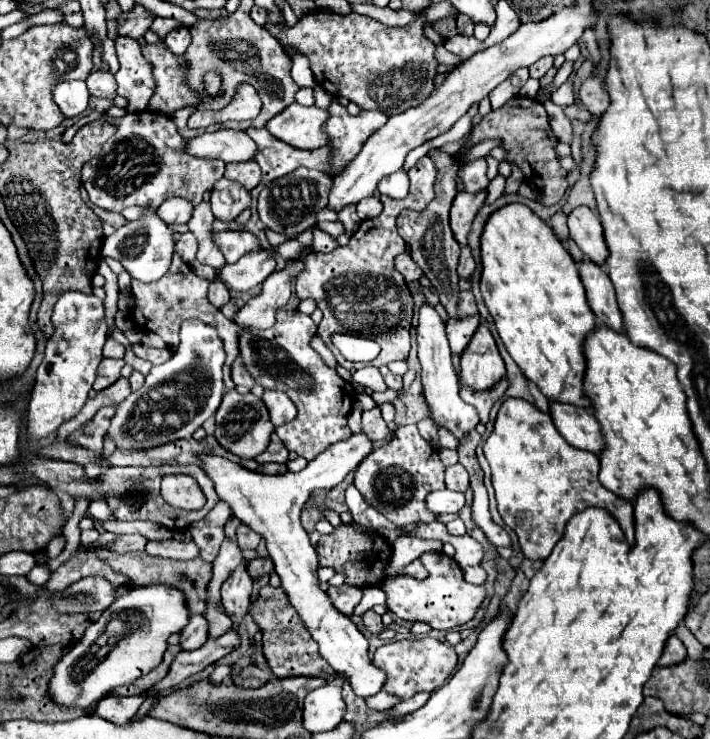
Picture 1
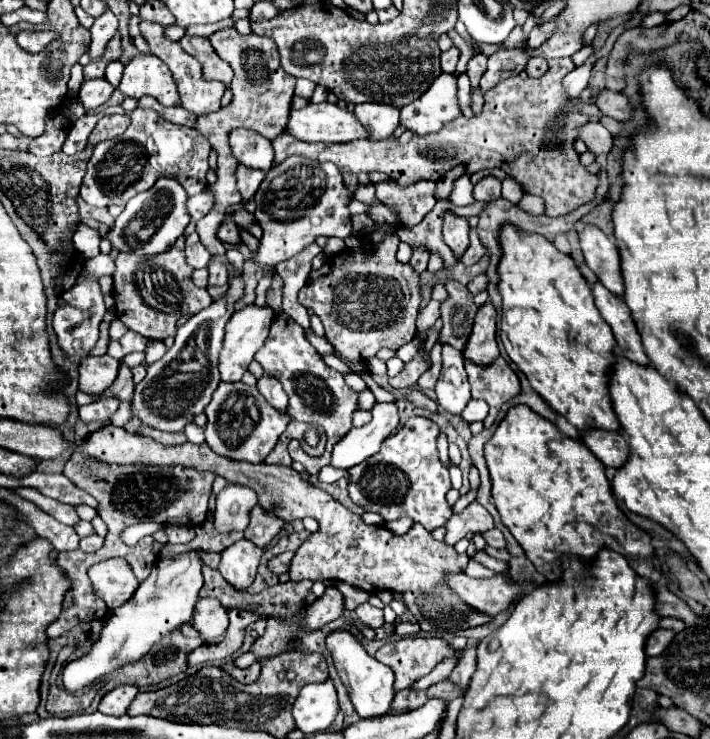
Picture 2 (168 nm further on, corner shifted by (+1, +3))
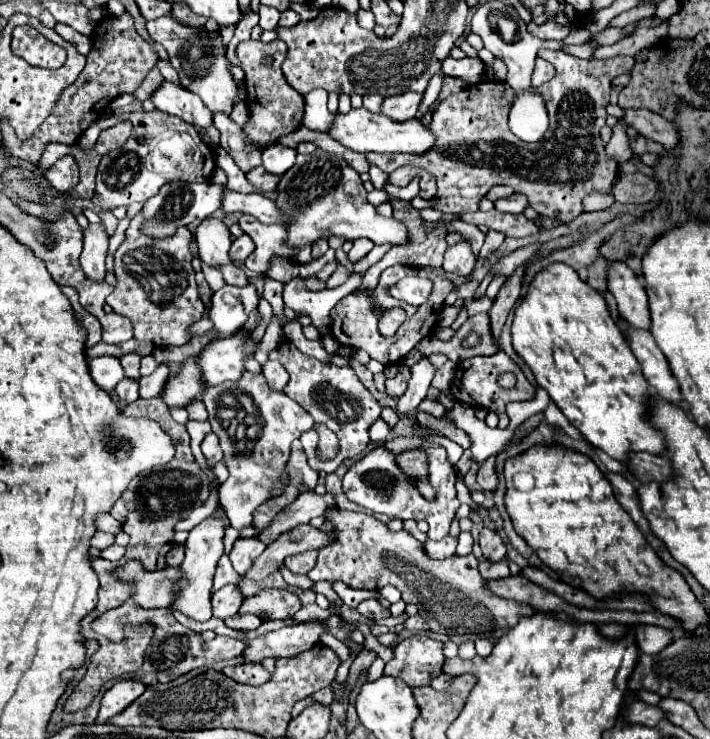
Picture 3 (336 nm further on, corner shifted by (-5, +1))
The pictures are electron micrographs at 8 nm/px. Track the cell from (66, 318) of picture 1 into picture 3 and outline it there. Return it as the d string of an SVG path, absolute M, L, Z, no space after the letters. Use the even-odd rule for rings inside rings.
M90 224L88 230L84 230L84 250L80 256L80 264L88 280L92 282L104 282L106 278L106 250L108 250L108 234L104 226Z

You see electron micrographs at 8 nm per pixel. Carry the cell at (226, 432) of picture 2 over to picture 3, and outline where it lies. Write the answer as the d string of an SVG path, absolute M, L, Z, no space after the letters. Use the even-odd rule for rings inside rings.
M244 372L238 382L224 382L208 388L202 402L210 414L208 422L212 424L212 432L220 438L224 452L222 462L230 472L228 480L218 488L220 506L226 510L230 526L244 530L252 526L254 510L278 492L276 486L282 482L280 476L284 476L290 444L300 438L302 432L310 430L314 422L312 416L308 416L300 404L292 402L284 392L270 390L262 374Z

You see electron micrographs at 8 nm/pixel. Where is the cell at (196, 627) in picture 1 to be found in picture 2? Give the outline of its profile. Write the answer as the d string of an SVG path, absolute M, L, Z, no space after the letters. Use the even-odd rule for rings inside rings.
M200 598L194 610L194 628L204 640L222 636L228 628L228 608L214 598Z

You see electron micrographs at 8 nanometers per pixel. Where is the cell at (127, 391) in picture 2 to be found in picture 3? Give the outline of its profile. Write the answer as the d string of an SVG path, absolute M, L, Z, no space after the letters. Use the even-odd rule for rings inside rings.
M126 354L126 356L120 358L120 362L122 362L126 378L136 378L136 380L140 378L140 372L138 372L138 368L140 368L140 356L138 354Z

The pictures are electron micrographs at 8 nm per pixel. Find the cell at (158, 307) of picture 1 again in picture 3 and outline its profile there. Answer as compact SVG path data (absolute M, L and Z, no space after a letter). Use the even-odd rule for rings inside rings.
M132 218L130 226L126 230L126 240L120 244L118 252L114 254L114 274L116 274L116 288L114 292L106 298L106 302L114 308L116 314L126 316L132 326L134 326L134 338L136 340L146 340L152 342L156 348L164 348L164 346L180 346L184 344L188 338L184 334L184 330L200 320L202 312L204 312L204 304L198 296L198 288L196 288L196 280L194 280L194 270L192 270L192 254L190 254L190 244L194 240L192 232L188 228L178 228L178 232L168 238L168 240L152 240L148 236L144 236L140 232L140 218Z

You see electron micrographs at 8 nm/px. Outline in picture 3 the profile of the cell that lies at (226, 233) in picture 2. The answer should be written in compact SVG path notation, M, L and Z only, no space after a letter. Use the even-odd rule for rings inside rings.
M240 236L232 242L232 248L230 248L230 258L234 262L242 262L246 260L250 254L252 254L254 246L252 246L252 240L248 236Z

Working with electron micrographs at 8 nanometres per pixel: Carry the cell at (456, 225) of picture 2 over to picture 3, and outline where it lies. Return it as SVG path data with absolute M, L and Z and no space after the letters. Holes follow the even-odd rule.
M462 240L462 242L448 246L448 250L444 254L442 268L448 270L448 272L454 272L458 276L468 276L474 268L474 262L476 262L476 258L474 258L470 242Z

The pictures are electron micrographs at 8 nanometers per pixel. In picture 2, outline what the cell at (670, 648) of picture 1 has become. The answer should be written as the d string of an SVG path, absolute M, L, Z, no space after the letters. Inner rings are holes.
M656 628L648 638L646 638L646 656L658 656L674 638L672 630Z

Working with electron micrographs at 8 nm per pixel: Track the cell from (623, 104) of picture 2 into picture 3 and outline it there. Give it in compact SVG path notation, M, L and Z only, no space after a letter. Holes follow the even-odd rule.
M624 108L622 120L628 126L632 126L638 134L642 134L654 142L660 142L664 148L672 148L678 142L676 128L672 126L672 122L668 122L660 114L650 112L646 108Z

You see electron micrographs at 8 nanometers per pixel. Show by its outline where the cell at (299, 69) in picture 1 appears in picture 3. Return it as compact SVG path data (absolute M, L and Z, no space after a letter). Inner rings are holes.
M316 88L308 94L304 94L304 126L308 126L310 130L316 132L326 132L328 124L330 124L330 112L326 108L326 96L328 92L322 88Z

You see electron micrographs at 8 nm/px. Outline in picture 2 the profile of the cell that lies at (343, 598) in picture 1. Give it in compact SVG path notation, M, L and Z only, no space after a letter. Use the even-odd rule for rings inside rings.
M328 586L322 598L306 606L304 618L300 620L300 624L302 624L302 630L314 632L326 626L328 622L340 618L342 614L344 614L344 598L334 586Z

